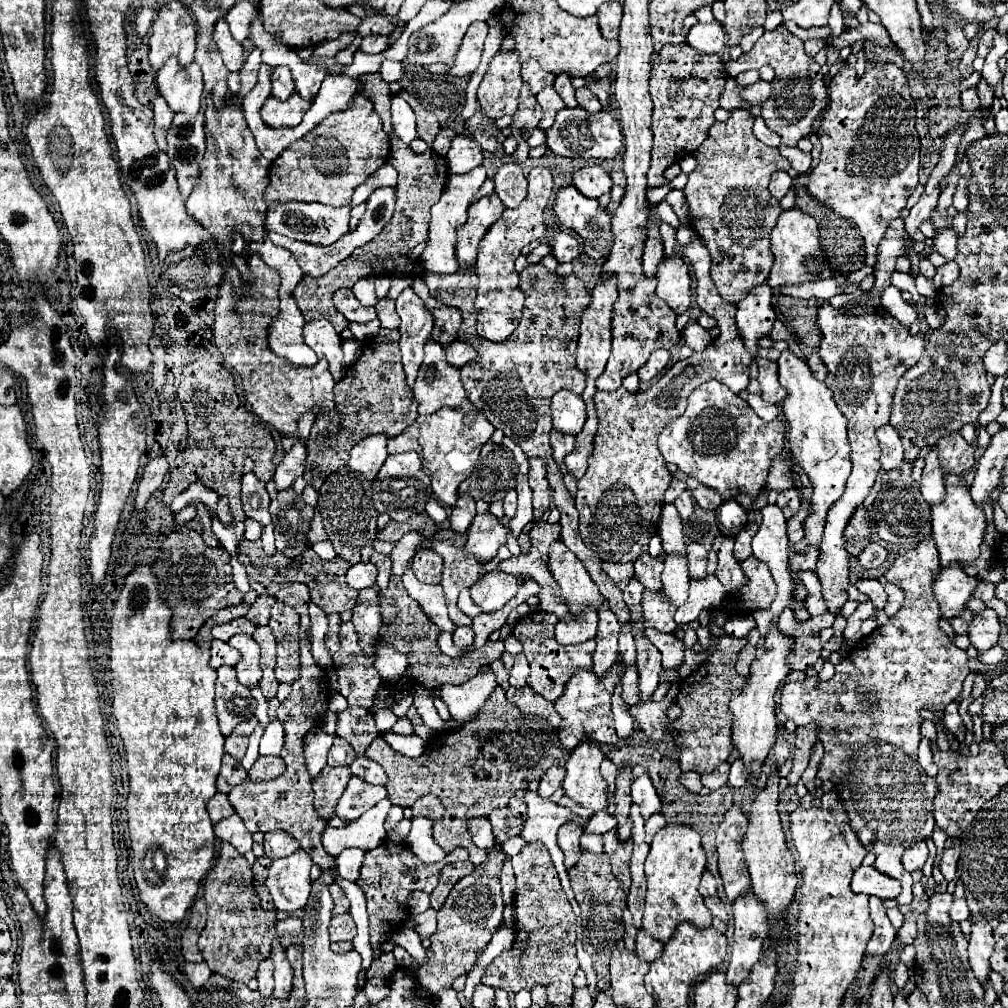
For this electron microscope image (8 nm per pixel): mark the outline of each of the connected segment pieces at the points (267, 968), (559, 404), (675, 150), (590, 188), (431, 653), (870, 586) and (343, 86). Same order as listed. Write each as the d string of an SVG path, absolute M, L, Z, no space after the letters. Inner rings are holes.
M263 960L257 968L257 982L259 992L263 998L269 998L273 992L273 972L271 972L271 960Z
M557 392L551 400L551 416L553 416L553 428L557 432L563 432L563 434L579 434L583 424L585 424L585 418L587 418L587 412L585 412L585 402L581 396L573 394L573 392Z
M665 44L657 54L657 62L651 66L651 98L653 98L653 156L647 172L649 190L667 184L663 172L693 154L715 124L715 110L719 108L719 94L725 88L725 64L717 54L699 54L689 44ZM677 82L675 98L669 98L669 86Z
M589 166L573 174L573 186L587 198L599 198L611 190L611 178L601 166Z
M391 576L389 584L391 584L391 590L381 592L381 600L379 600L381 616L383 616L383 620L391 622L391 644L393 644L393 648L407 654L407 658L409 658L413 682L423 682L427 688L439 688L439 684L463 684L477 674L479 666L491 664L493 660L501 658L501 654L505 652L503 640L495 640L495 642L489 640L481 650L469 650L461 658L451 658L451 656L443 654L439 650L439 644L437 644L439 632L441 632L439 626L435 626L431 622L431 618L423 612L419 602L407 594L399 576Z
M859 580L855 586L859 588L859 592L863 592L875 604L877 612L883 610L883 606L887 604L887 592L879 584L879 580Z
M343 74L327 76L321 84L317 98L313 100L311 108L307 110L303 122L299 126L291 128L291 132L295 132L295 140L305 136L307 132L311 132L329 114L345 112L351 106L355 94L357 94L357 86L359 84L357 84L355 78L349 78L349 76L343 76Z

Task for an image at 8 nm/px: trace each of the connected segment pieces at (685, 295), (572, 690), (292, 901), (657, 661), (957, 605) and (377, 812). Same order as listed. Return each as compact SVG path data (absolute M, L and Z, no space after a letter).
M665 258L657 268L657 296L663 298L675 314L683 314L691 306L691 278L687 264L677 258Z
M621 654L617 658L617 662L605 672L605 676L597 676L591 670L577 670L571 676L571 680L565 684L563 694L555 702L555 710L563 718L563 724L559 726L559 734L561 734L559 744L563 744L563 748L573 750L583 740L593 740L599 744L615 744L617 742L613 712L611 712L611 696L613 696L615 684L621 676L619 664L621 664Z
M297 850L291 856L273 860L265 884L277 910L295 912L305 906L311 892L311 864L311 856L305 850Z
M633 616L633 636L637 644L637 672L639 672L639 700L647 702L651 700L653 692L659 684L659 672L661 672L661 652L643 636L639 630L643 630L641 616Z
M951 564L951 568L941 568L933 586L935 600L941 606L941 618L951 620L967 610L965 604L971 600L971 592L975 586L977 578L967 576L959 564Z
M385 798L345 828L327 826L323 832L325 852L339 856L345 848L361 848L363 852L377 848L386 838L384 822L391 806L390 800Z

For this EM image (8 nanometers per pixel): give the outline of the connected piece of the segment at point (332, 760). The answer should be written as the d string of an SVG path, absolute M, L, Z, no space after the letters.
M337 736L329 750L329 766L349 766L355 756L355 750L343 738Z

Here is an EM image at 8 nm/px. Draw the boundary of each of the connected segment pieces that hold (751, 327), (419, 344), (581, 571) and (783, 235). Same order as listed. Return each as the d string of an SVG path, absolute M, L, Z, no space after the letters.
M763 282L753 286L745 298L737 304L735 320L739 324L739 334L743 336L749 352L757 356L757 340L767 336L775 322L775 310L771 306L773 288Z
M405 288L395 300L395 306L397 314L401 316L399 348L403 356L403 370L407 376L407 386L413 388L417 370L423 362L423 346L431 338L435 318L413 288Z
M553 542L549 548L549 570L573 616L581 616L585 608L601 608L603 596L599 594L595 582L587 574L583 562L569 552L563 542Z
M797 208L781 212L781 216L777 218L777 224L771 232L771 252L775 256L775 262L773 262L767 282L773 288L777 288L777 286L803 284L803 282L815 282L815 280L825 280L825 278L837 280L837 274L825 266L825 254L823 254L819 238L821 238L819 226L813 216L809 216Z

